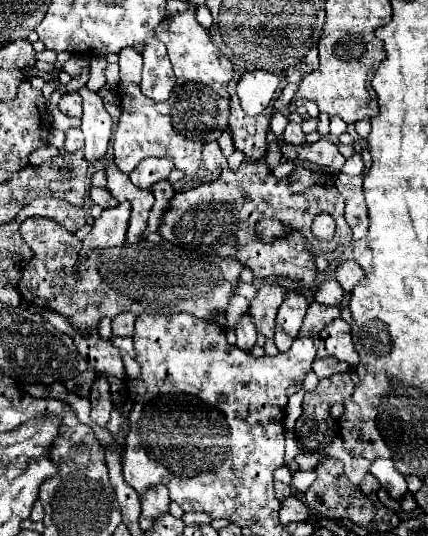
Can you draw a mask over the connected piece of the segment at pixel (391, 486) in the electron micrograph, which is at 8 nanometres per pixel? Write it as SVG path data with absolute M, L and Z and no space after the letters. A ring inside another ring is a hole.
M378 458L370 464L368 472L372 472L372 476L376 476L380 480L380 484L386 488L388 496L394 500L400 500L406 494L406 480L402 474L398 474L398 470L394 468L392 460L384 460Z

